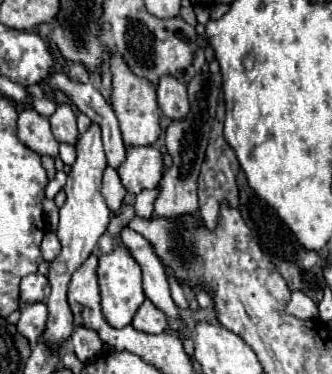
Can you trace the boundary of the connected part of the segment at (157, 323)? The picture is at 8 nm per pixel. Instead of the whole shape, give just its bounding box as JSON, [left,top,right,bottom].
[131,299,167,333]

